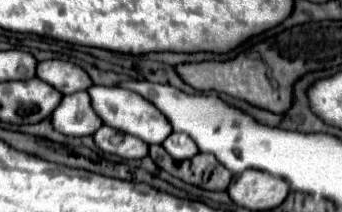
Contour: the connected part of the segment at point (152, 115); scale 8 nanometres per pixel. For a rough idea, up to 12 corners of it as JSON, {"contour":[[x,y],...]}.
{"contour":[[91,86],[105,126],[161,144],[171,124],[125,88]]}

